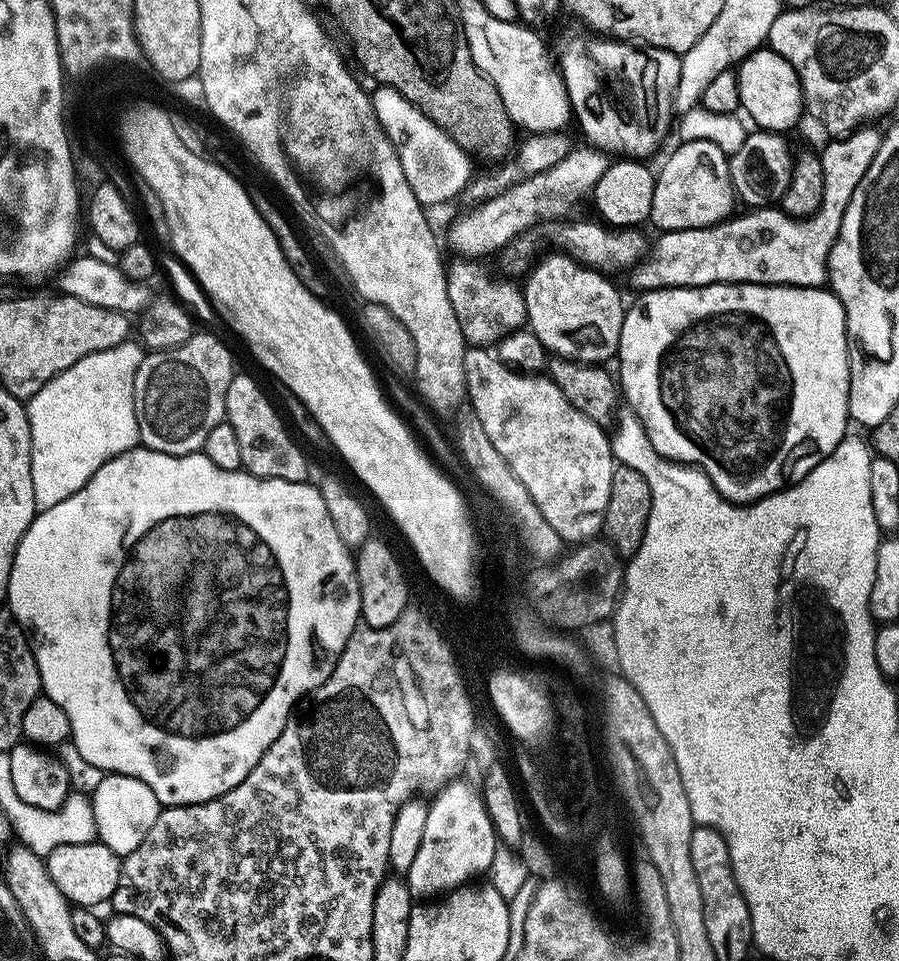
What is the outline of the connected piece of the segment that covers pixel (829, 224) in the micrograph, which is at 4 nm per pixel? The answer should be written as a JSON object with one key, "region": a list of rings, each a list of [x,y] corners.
{"region":[[[861,126],[855,132],[832,138],[819,153],[822,174],[826,174],[826,190],[823,206],[813,216],[797,218],[787,216],[779,207],[765,206],[745,211],[745,216],[735,215],[705,228],[683,228],[673,232],[660,232],[656,245],[647,249],[643,259],[630,268],[632,284],[640,292],[651,292],[658,288],[701,288],[711,284],[786,284],[789,288],[818,288],[828,278],[828,255],[840,233],[842,218],[862,174],[874,162],[882,139],[881,129],[876,126]]]}

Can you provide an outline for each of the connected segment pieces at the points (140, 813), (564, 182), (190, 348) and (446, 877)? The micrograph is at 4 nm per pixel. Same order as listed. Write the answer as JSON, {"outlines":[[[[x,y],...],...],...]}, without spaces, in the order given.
{"outlines":[[[[107,773],[90,799],[94,810],[97,839],[120,858],[128,856],[141,844],[151,826],[157,821],[162,807],[150,786],[140,779],[116,773]]],[[[591,146],[573,147],[561,162],[546,171],[535,171],[525,180],[515,182],[498,195],[481,201],[474,209],[452,224],[450,242],[463,259],[478,260],[480,256],[501,251],[524,231],[529,231],[540,220],[561,219],[583,195],[595,188],[610,163],[609,157]]],[[[197,331],[176,348],[149,351],[134,378],[140,444],[167,456],[199,453],[206,434],[225,423],[226,390],[230,390],[233,375],[231,350],[208,332]]],[[[465,782],[448,784],[428,804],[426,828],[423,831],[422,842],[406,875],[410,894],[414,898],[439,898],[451,892],[453,888],[459,888],[483,877],[489,871],[491,859],[494,858],[497,847],[496,828],[490,822],[490,814],[484,805],[483,796]]]]}

